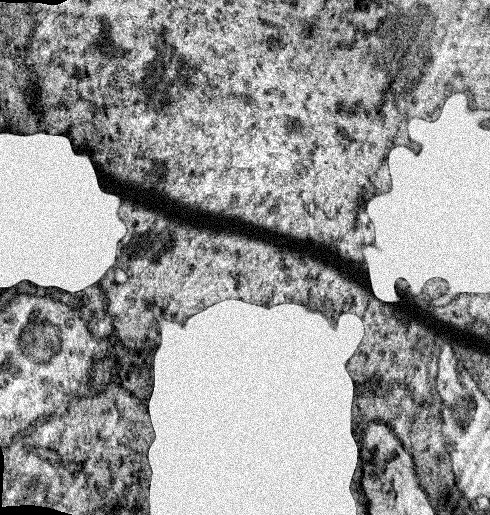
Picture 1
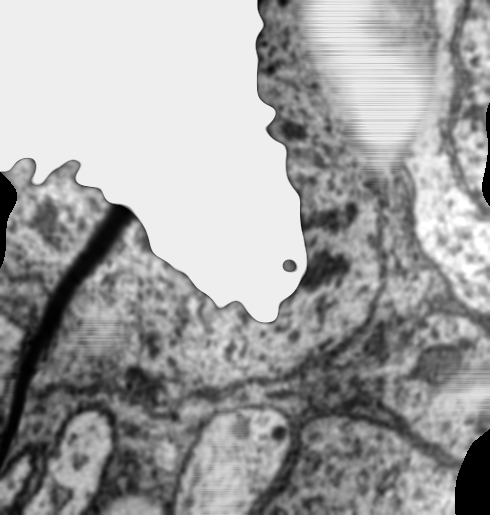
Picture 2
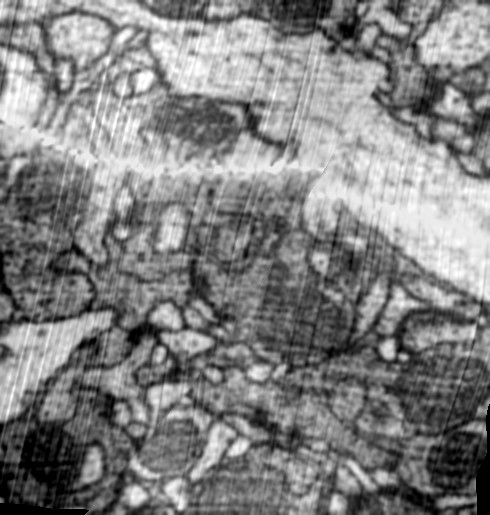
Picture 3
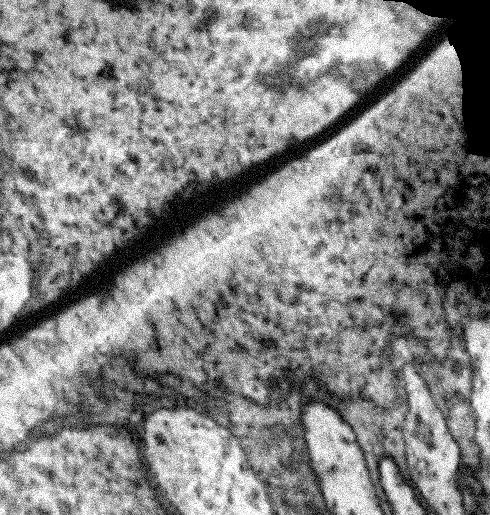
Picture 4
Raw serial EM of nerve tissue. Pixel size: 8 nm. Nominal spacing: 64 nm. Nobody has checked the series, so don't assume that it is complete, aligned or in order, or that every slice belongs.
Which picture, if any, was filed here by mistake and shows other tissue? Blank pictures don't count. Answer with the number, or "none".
3

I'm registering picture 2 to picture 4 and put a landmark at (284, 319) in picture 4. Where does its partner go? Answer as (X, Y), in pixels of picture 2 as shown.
(126, 308)

